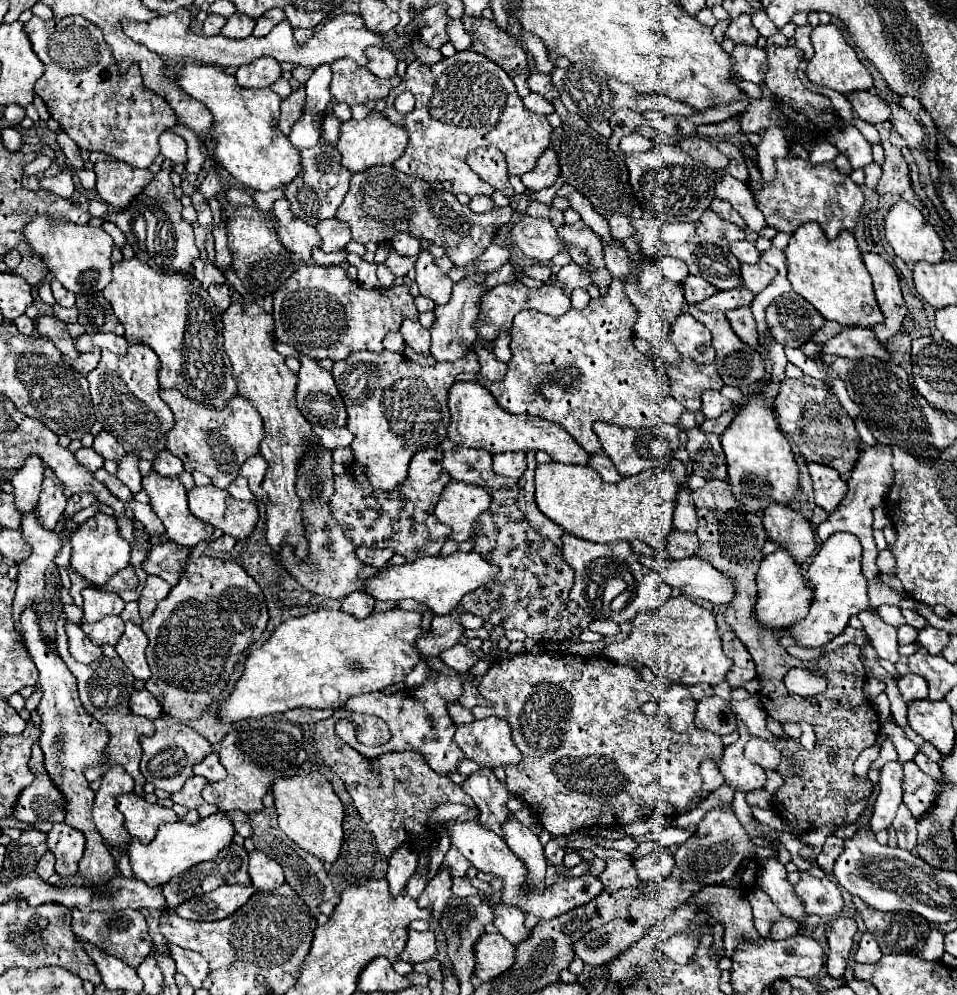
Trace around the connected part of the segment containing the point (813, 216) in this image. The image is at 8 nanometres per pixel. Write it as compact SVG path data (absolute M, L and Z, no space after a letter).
M774 158L776 176L768 184L762 180L762 188L752 192L756 208L764 214L766 224L778 232L794 234L794 230L806 222L818 222L828 240L834 240L842 230L854 230L864 194L850 176L836 170L834 162L812 164L802 158Z

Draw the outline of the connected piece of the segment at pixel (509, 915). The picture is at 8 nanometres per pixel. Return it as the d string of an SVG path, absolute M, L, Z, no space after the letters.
M500 898L498 900L488 900L488 904L492 906L492 910L496 914L494 926L498 928L498 932L506 940L510 940L512 944L520 944L520 940L528 938L530 930L524 928L524 912L520 912L520 908L508 906Z

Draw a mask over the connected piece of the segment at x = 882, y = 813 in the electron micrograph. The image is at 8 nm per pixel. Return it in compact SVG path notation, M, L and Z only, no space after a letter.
M898 760L882 766L882 770L880 770L880 792L876 796L874 816L870 818L872 832L886 830L892 824L896 810L902 802L900 778L902 778L902 764Z

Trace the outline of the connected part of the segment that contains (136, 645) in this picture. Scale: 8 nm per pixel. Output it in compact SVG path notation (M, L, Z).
M126 622L126 630L120 642L116 644L116 652L124 660L124 664L130 668L134 678L144 680L144 682L150 678L150 668L144 656L146 646L148 646L148 638L142 632L142 628L132 622Z

